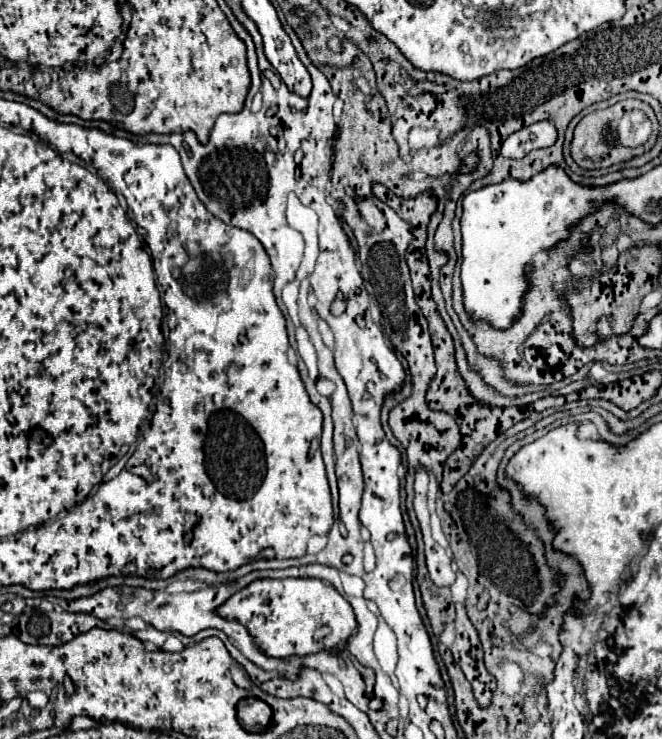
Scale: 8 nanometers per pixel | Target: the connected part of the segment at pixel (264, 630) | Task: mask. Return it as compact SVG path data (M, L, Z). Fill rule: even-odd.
M283 578L283 580L255 580L243 590L235 592L217 614L225 620L237 620L243 624L257 648L271 658L309 656L323 650L337 654L347 644L347 638L355 634L357 620L351 604L333 588L313 578Z

